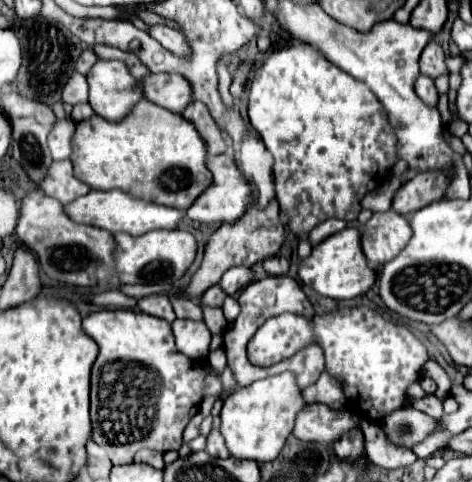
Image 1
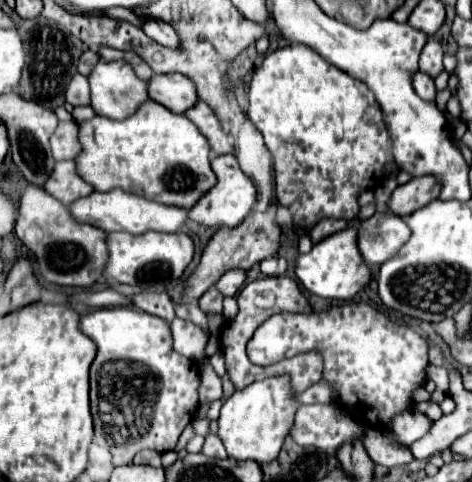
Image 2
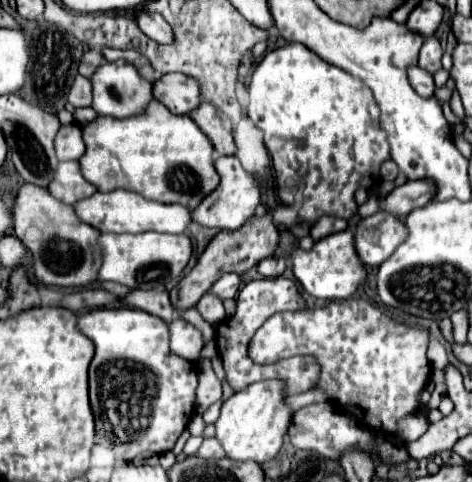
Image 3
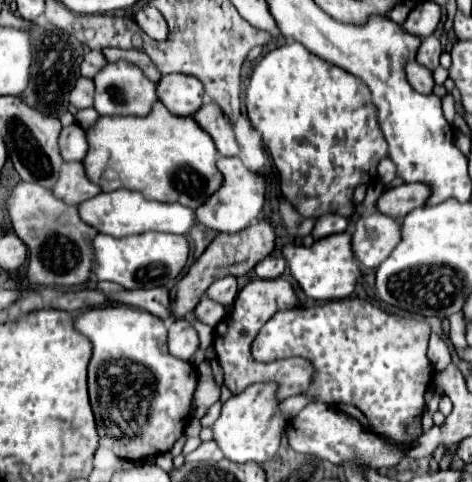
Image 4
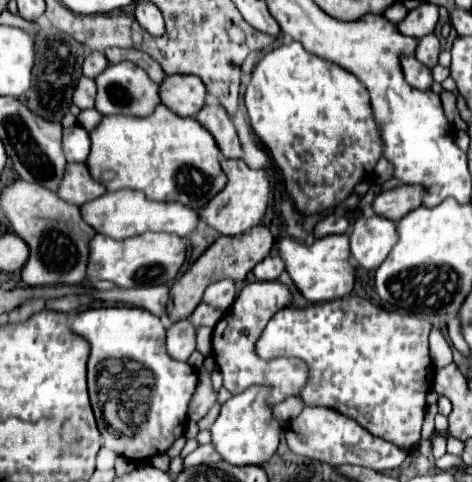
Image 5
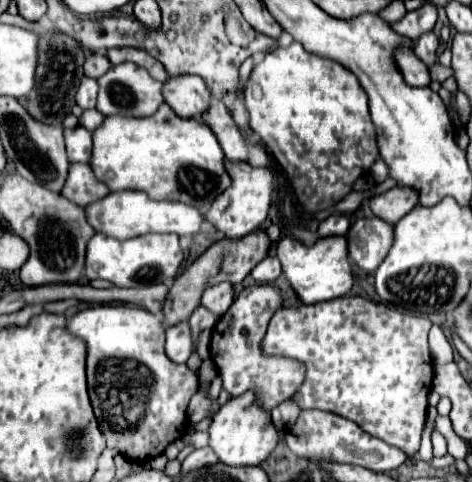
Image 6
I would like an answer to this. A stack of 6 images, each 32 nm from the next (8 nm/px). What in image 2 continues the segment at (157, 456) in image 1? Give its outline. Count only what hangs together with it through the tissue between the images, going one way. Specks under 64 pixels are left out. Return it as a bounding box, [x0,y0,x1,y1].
[134,450,160,466]

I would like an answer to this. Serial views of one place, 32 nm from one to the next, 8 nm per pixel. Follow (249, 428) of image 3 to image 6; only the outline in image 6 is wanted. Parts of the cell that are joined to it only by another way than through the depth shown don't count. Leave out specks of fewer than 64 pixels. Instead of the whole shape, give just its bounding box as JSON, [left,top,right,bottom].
[208,392,278,466]

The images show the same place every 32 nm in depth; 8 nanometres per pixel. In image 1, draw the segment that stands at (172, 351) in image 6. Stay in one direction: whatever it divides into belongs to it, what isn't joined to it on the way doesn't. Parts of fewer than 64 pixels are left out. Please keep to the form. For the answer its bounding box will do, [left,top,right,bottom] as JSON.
[172,320,210,360]

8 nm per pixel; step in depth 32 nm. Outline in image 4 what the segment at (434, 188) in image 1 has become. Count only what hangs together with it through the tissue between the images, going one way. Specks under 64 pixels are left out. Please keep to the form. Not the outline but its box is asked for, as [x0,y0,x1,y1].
[376,184,430,220]

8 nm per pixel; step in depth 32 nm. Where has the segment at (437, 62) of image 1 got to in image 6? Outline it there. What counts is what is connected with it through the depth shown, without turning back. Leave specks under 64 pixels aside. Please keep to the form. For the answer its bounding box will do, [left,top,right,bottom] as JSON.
[414,32,438,66]

